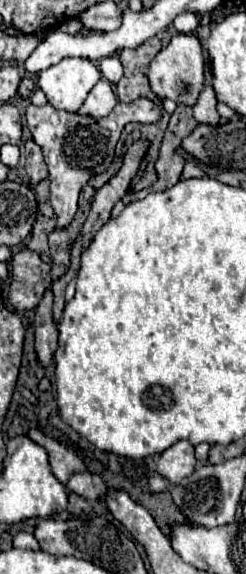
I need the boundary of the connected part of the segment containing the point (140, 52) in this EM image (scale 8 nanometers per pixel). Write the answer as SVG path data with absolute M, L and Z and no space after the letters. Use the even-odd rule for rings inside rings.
M158 38L146 40L142 46L134 50L122 50L120 52L120 62L124 66L124 78L116 84L116 92L120 102L132 102L140 96L150 98L156 106L162 106L162 100L152 92L148 84L148 66L152 58L160 52L162 44Z

